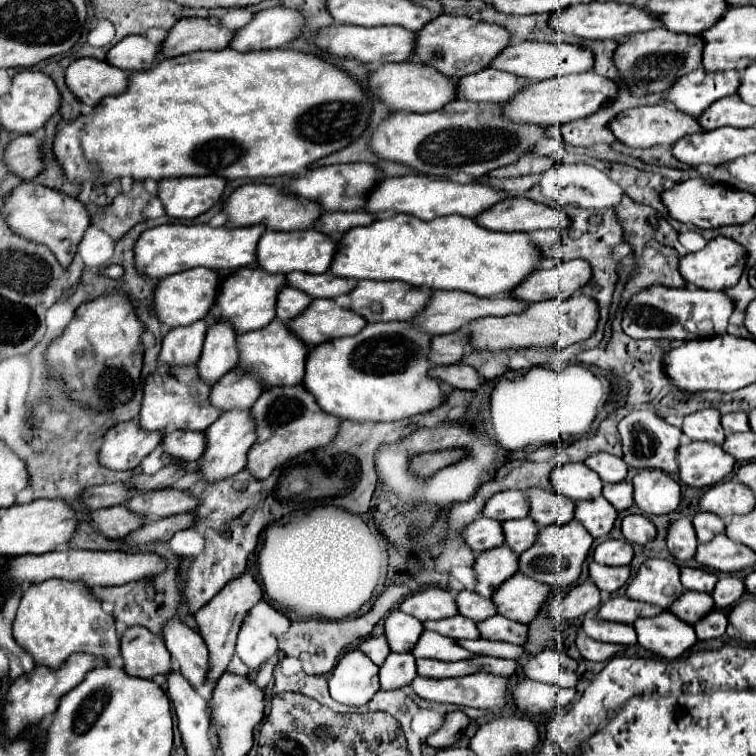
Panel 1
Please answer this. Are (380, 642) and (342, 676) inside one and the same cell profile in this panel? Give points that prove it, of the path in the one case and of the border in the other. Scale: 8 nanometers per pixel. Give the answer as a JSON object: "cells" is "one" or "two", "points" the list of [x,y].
{"cells":"two","points":[[357,647],[372,662],[374,662],[376,666],[379,667]]}

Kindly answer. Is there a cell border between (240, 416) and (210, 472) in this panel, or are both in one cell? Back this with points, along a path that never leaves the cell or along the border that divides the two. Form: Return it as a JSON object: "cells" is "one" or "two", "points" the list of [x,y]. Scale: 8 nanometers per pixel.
{"cells":"one","points":[[218,466]]}

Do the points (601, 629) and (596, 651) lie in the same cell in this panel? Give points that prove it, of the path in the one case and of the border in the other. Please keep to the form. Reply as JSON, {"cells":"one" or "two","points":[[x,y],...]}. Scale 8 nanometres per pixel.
{"cells":"two","points":[[581,629],[586,633],[586,636],[589,636],[594,640],[599,640],[600,642],[607,642],[612,644],[621,644],[622,646],[627,647]]}

